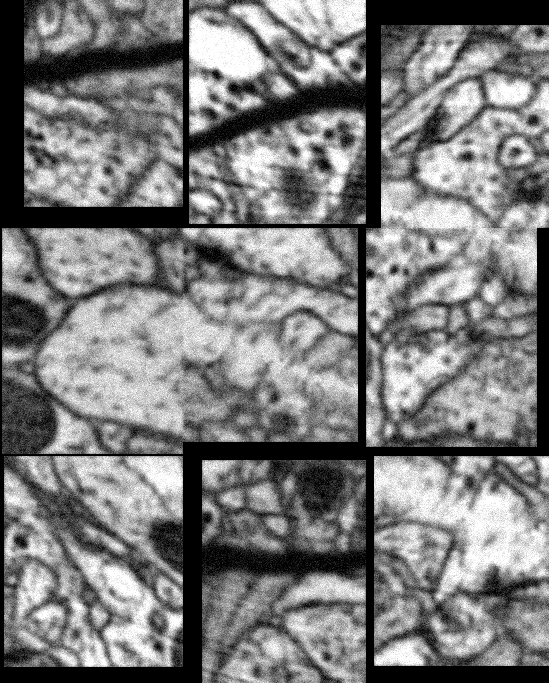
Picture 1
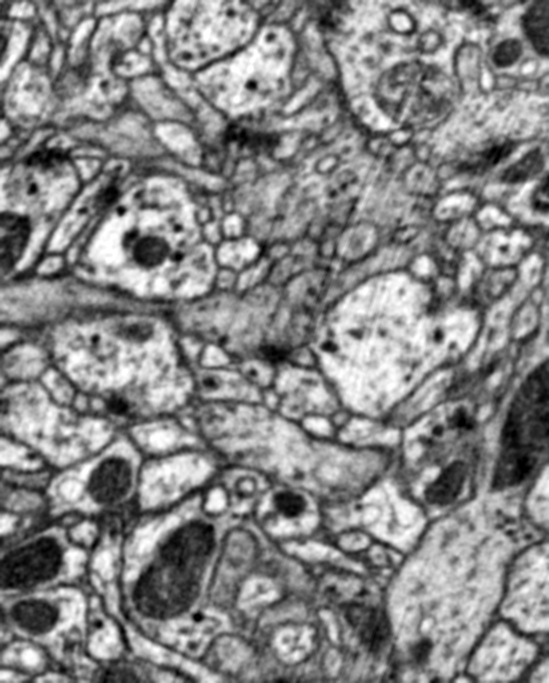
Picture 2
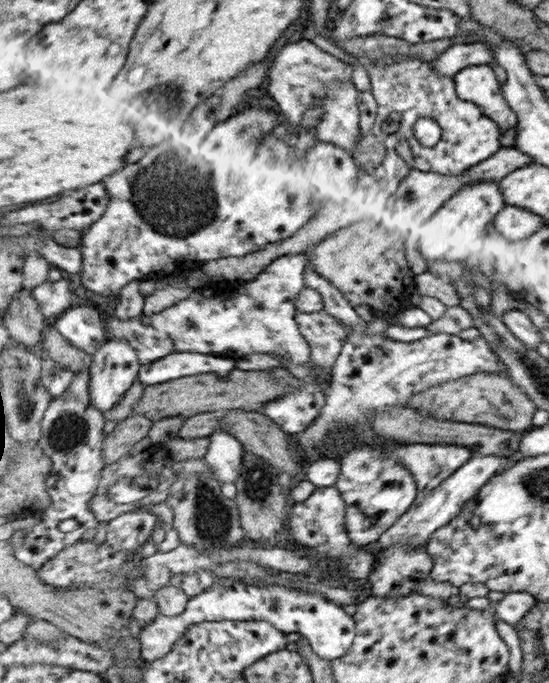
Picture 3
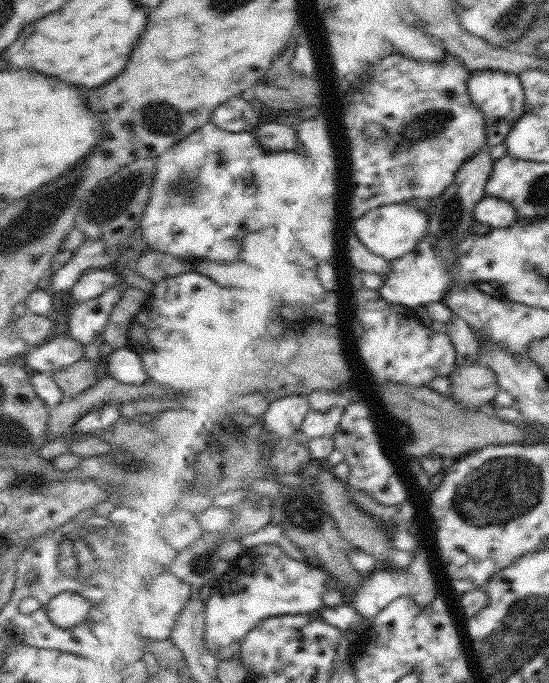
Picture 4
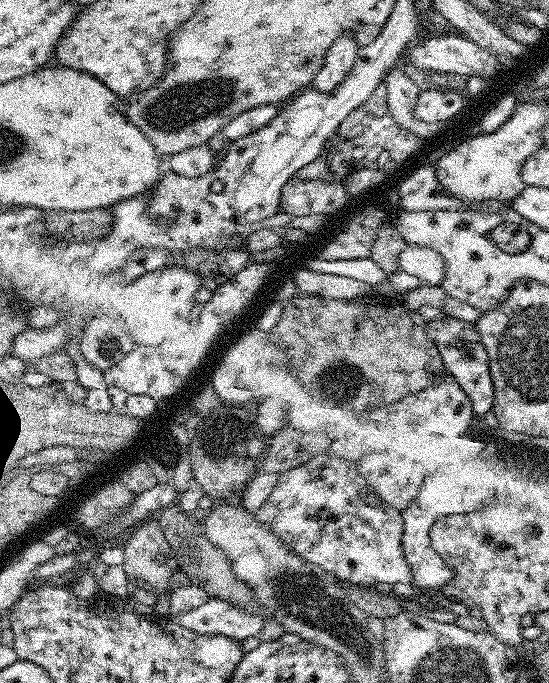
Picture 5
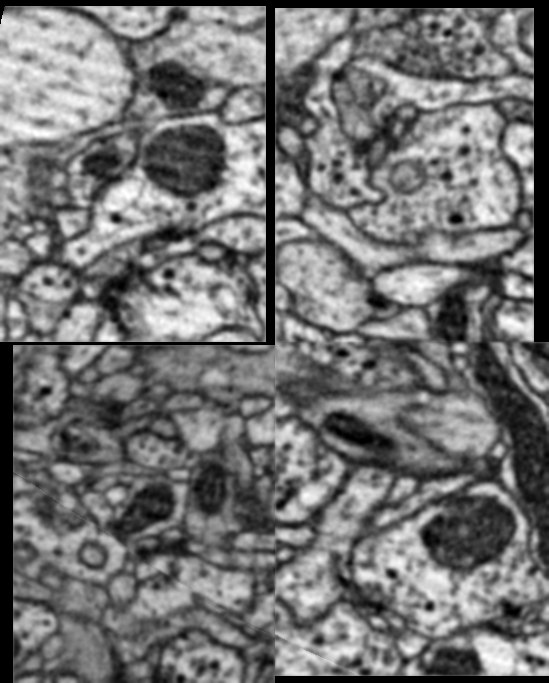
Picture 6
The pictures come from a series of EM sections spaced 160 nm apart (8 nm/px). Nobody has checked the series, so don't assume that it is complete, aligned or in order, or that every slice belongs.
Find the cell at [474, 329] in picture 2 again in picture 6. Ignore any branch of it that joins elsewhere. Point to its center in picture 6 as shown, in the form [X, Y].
[185, 301]

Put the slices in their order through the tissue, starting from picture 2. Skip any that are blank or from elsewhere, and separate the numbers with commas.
2, 4, 6, 3, 1, 5

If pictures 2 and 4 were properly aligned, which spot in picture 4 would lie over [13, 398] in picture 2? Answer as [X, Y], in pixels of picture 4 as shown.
[518, 353]

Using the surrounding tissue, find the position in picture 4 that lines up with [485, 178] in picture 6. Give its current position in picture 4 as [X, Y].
[454, 121]

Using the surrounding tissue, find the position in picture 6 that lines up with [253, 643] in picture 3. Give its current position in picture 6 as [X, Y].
[184, 627]

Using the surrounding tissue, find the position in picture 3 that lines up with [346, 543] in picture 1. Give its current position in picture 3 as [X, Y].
[219, 505]

